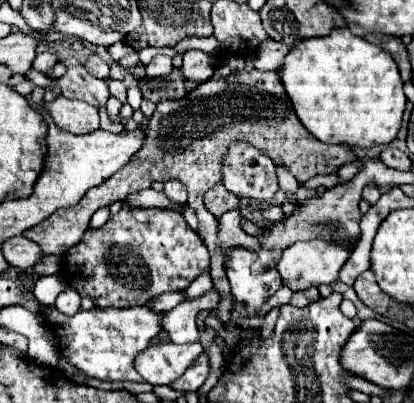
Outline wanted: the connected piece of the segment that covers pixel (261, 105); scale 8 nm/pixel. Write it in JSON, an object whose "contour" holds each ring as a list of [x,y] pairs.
{"contour":[[[234,72],[228,78],[222,78],[214,74],[210,80],[198,84],[194,92],[180,100],[164,100],[158,102],[158,108],[148,120],[146,126],[146,142],[132,156],[132,160],[112,174],[102,186],[88,190],[88,194],[70,208],[56,210],[52,216],[48,216],[38,226],[24,232],[24,236],[40,246],[40,252],[44,256],[48,254],[66,254],[72,246],[76,246],[82,238],[82,234],[88,230],[92,214],[102,208],[110,206],[116,200],[124,200],[132,192],[140,192],[144,188],[150,188],[152,182],[166,182],[166,180],[180,180],[188,188],[188,206],[194,206],[194,212],[200,220],[198,234],[202,236],[206,248],[212,256],[212,280],[214,288],[222,294],[220,306],[218,306],[218,320],[226,326],[230,320],[232,310],[232,292],[230,282],[226,280],[224,272],[224,258],[218,250],[218,220],[212,218],[212,214],[206,210],[202,198],[204,194],[220,182],[220,162],[224,158],[224,150],[232,142],[248,142],[268,154],[276,164],[286,164],[290,172],[296,176],[300,184],[310,180],[318,174],[332,174],[338,172],[340,166],[356,160],[356,156],[350,152],[344,144],[322,144],[316,140],[300,120],[296,118],[294,110],[290,108],[288,96],[284,94],[284,86],[280,82],[280,76],[276,72]]]}

